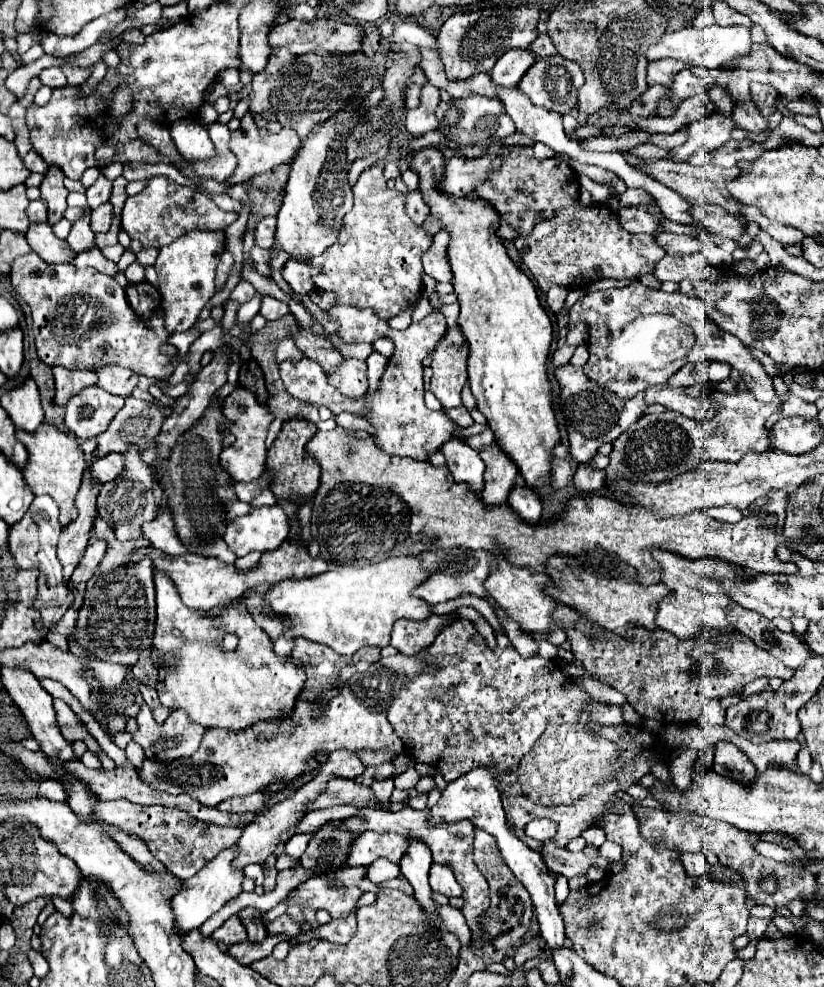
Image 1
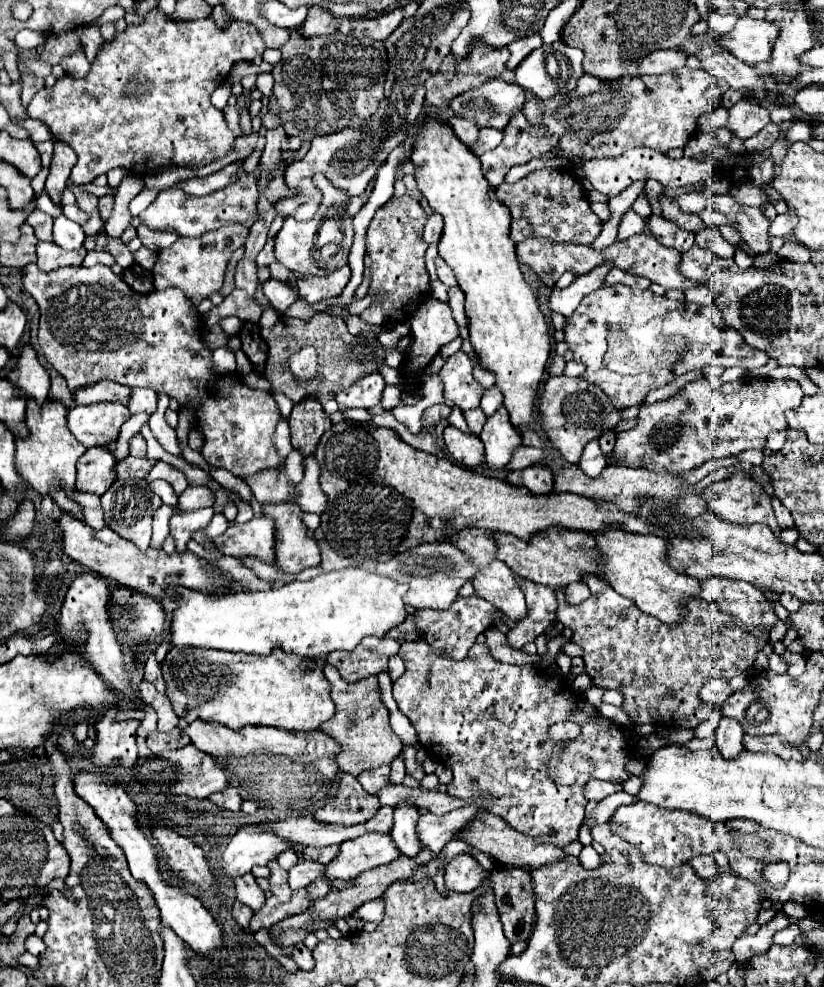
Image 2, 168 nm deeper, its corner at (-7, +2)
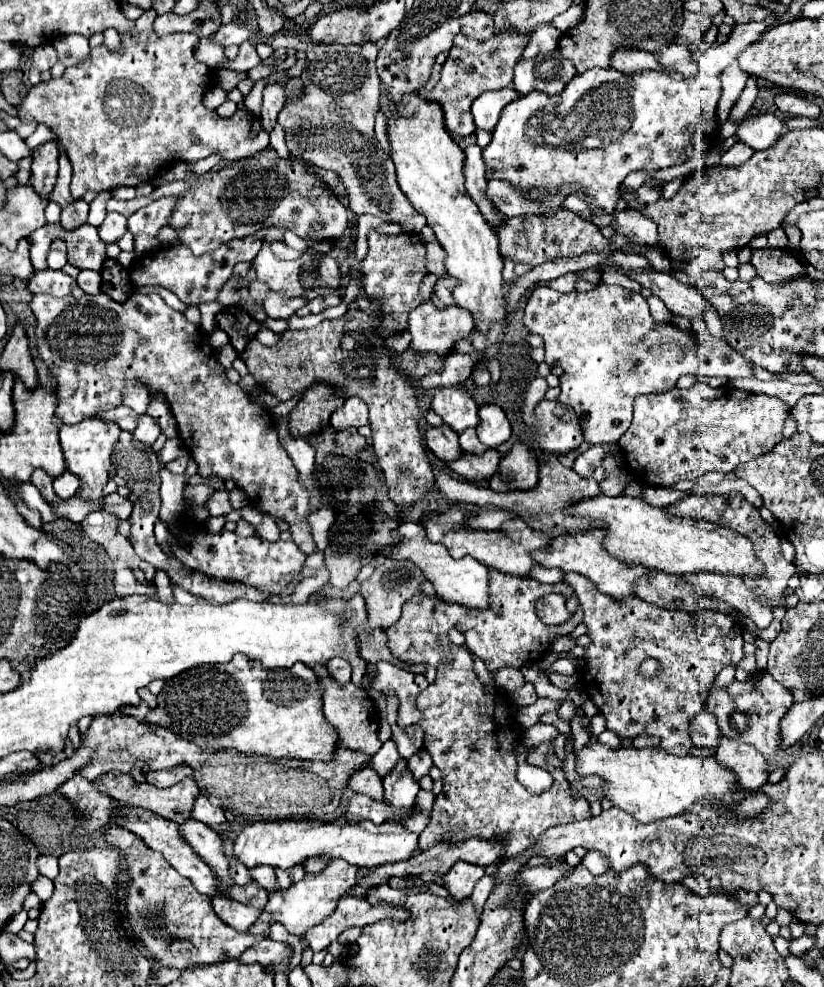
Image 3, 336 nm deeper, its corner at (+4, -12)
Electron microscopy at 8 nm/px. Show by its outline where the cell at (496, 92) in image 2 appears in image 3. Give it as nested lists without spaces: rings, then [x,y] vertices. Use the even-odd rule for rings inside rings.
[[[505,87],[505,89],[497,89],[497,91],[489,91],[485,95],[479,95],[473,101],[473,105],[471,105],[471,111],[473,111],[473,117],[475,117],[475,127],[491,133],[495,129],[499,117],[501,117],[501,111],[511,101],[515,101],[517,97],[519,97],[517,91],[513,91],[511,87]]]

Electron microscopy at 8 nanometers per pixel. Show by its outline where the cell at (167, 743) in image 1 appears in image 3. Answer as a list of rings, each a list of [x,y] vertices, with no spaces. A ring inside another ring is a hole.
[[[177,765],[173,769],[169,769],[169,771],[149,771],[149,773],[145,773],[145,779],[151,785],[157,785],[157,787],[171,787],[173,783],[181,781],[183,777],[193,777],[191,767]]]

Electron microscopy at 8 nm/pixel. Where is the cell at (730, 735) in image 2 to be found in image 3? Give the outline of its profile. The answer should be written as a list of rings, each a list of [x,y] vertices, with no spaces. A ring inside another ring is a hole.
[[[701,711],[691,721],[691,737],[693,743],[701,749],[717,749],[723,733],[717,725],[717,719],[713,719],[713,715],[709,715],[707,711]]]

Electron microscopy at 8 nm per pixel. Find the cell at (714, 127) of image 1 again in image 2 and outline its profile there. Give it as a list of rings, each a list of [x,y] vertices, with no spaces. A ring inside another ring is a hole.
[[[740,101],[734,107],[730,107],[728,129],[742,139],[758,135],[768,123],[772,123],[770,109],[762,107],[760,103]]]

